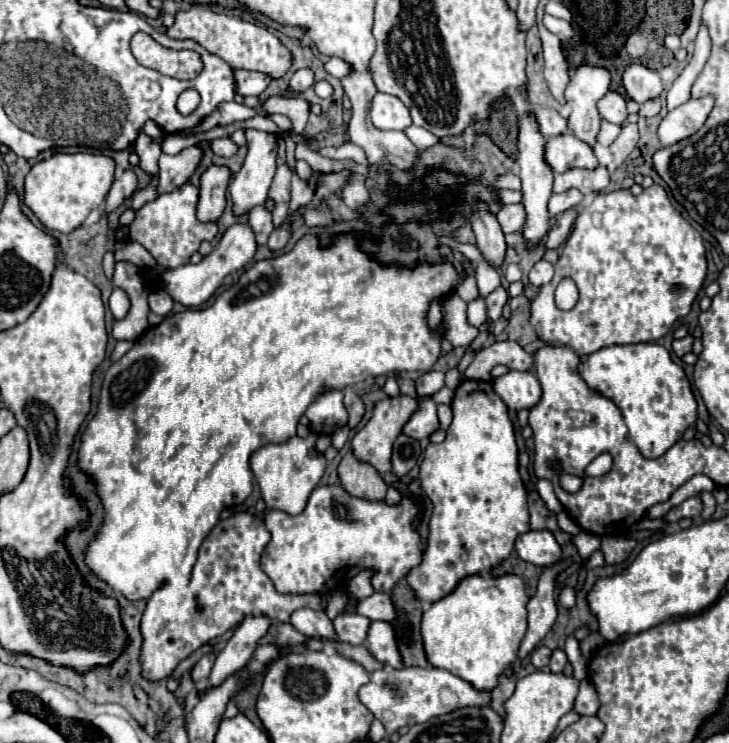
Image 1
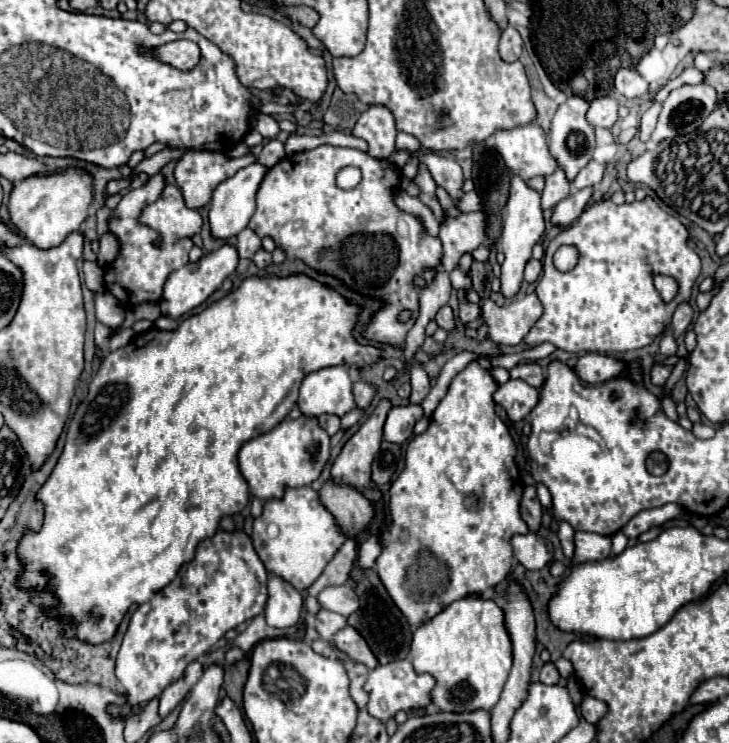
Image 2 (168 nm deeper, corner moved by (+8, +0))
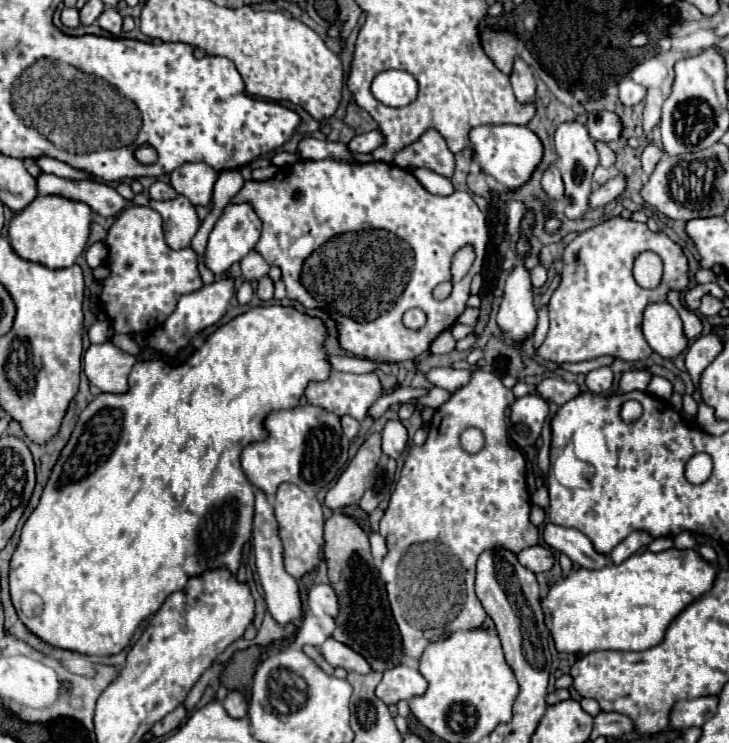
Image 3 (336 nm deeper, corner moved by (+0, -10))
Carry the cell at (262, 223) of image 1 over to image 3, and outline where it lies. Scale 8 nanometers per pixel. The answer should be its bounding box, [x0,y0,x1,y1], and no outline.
[240,252,270,280]

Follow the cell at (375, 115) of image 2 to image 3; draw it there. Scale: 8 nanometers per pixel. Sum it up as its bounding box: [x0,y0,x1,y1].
[348,130,384,154]

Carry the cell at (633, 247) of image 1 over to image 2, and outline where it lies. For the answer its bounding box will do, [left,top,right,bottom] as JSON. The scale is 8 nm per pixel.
[524,196,700,354]

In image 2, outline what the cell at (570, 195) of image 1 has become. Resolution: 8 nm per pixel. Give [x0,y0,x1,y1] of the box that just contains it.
[542,168,570,210]

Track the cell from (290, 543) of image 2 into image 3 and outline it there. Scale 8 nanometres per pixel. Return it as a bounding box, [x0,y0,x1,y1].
[274,484,322,580]

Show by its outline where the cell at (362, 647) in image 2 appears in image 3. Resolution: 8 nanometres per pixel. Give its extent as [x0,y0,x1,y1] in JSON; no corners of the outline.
[318,638,372,674]

